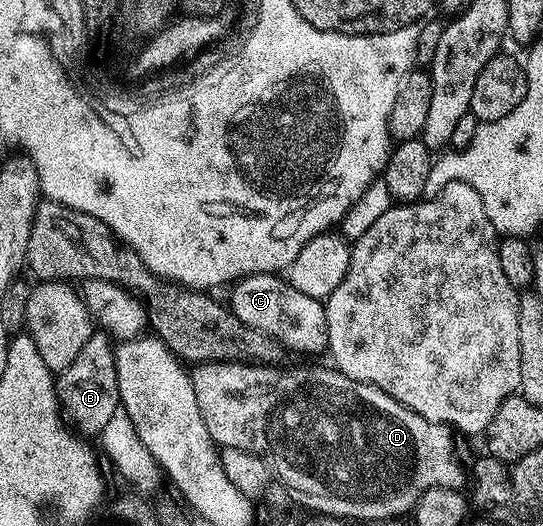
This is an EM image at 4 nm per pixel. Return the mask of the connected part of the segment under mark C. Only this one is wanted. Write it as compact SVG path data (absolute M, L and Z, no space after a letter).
M269 272L244 276L230 290L228 307L236 314L236 318L240 318L240 322L244 322L244 326L252 326L252 330L260 330L260 334L270 337L275 345L283 344L294 352L325 353L327 351L328 326L322 300L303 294L286 278Z

